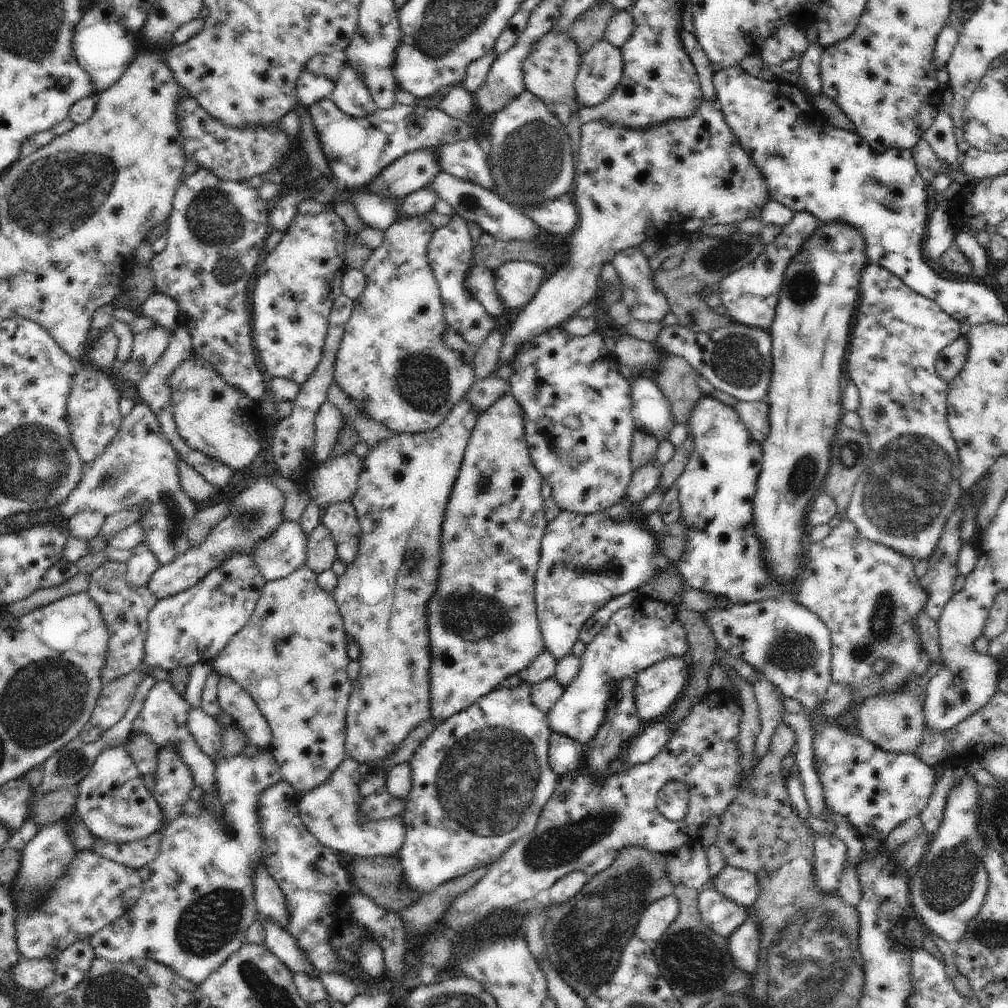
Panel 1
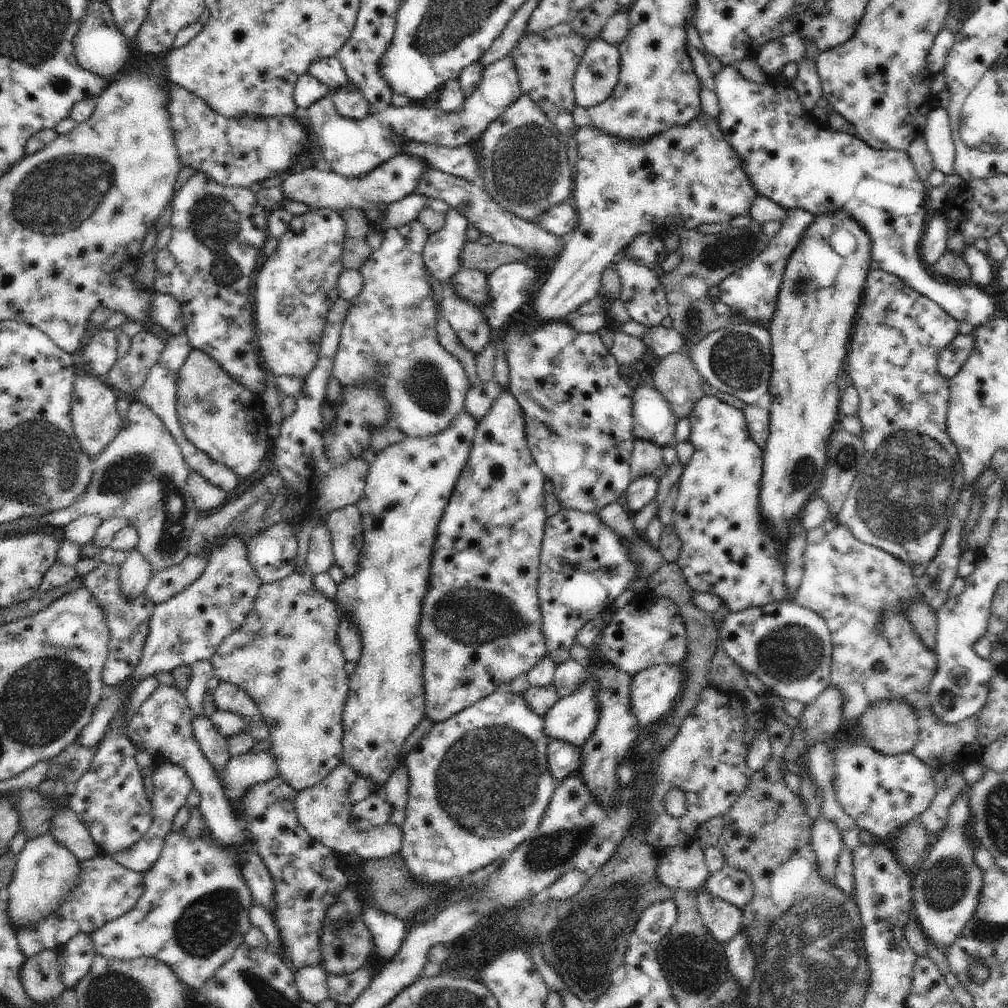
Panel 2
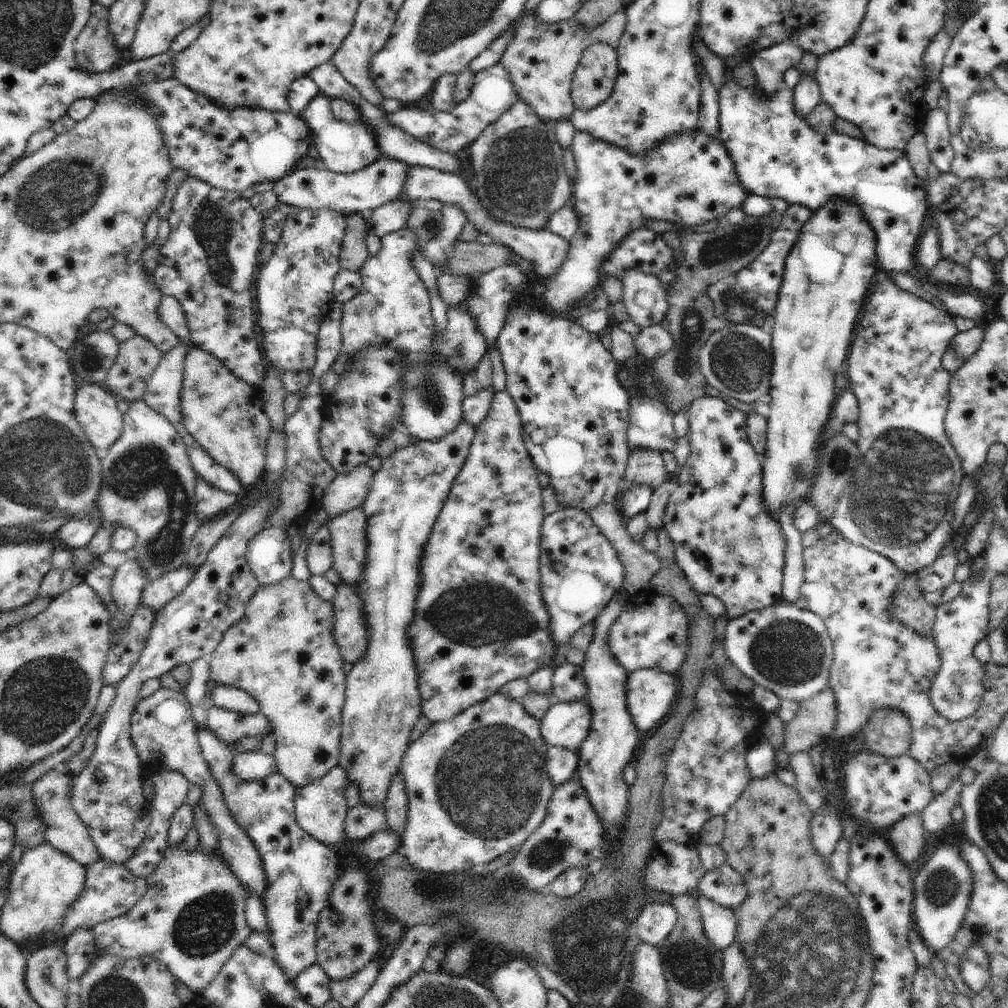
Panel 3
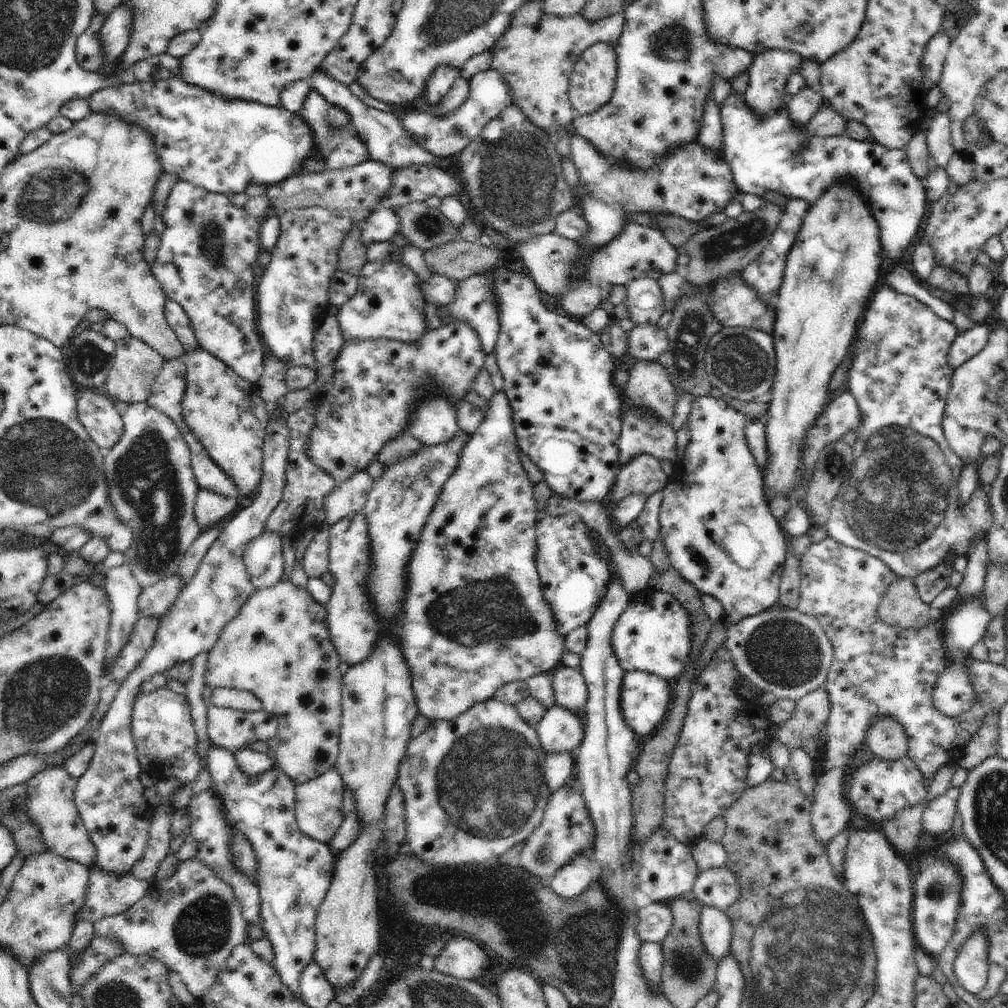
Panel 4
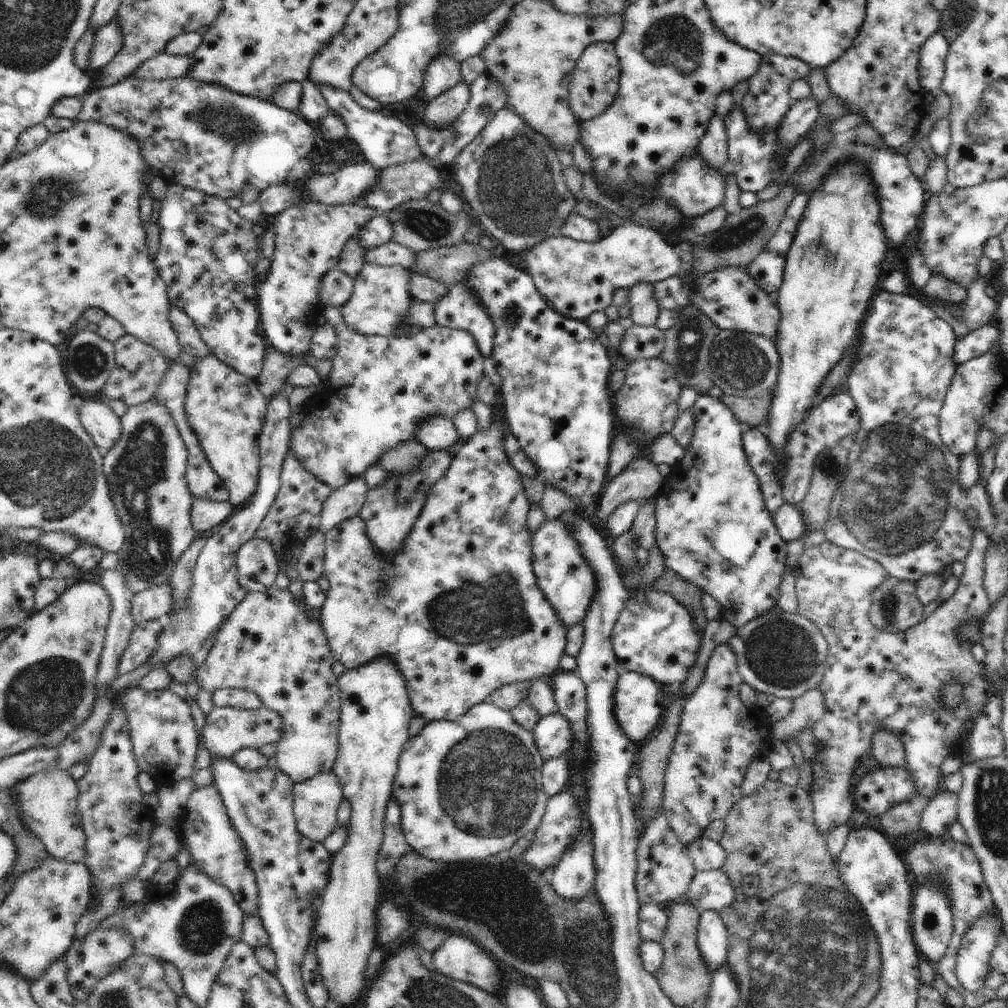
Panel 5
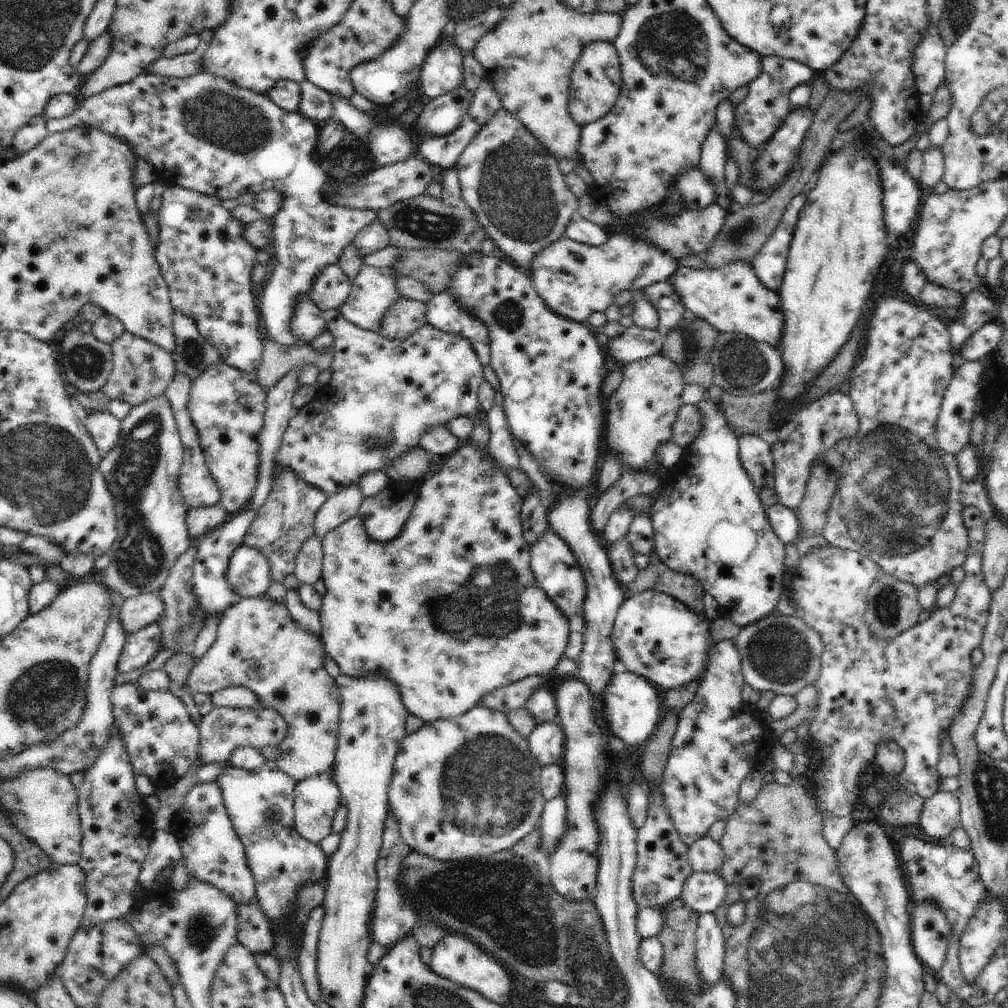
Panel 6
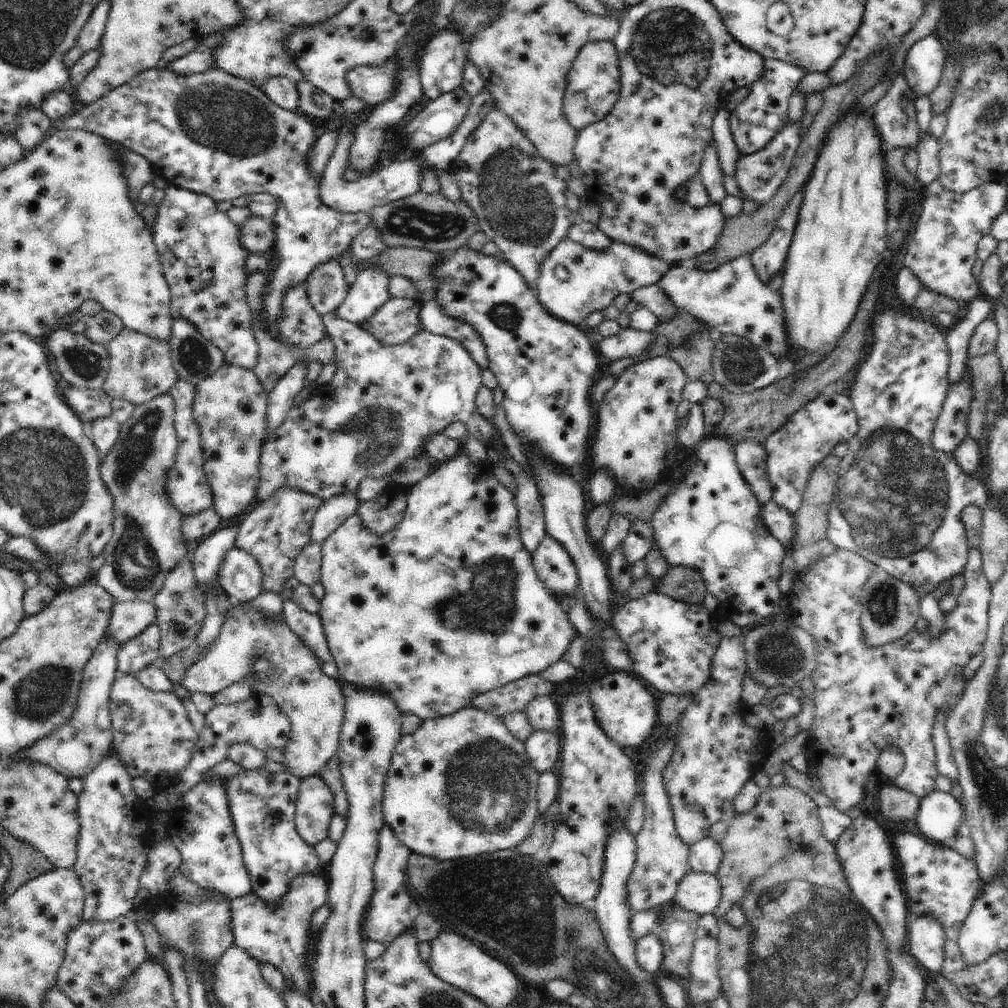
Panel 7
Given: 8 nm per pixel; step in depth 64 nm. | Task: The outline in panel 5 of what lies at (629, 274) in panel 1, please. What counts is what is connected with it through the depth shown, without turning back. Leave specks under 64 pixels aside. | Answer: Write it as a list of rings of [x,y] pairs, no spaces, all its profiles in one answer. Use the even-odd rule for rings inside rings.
[[[640,283],[629,288],[628,306],[631,310],[629,317],[634,325],[654,326],[660,314],[658,305],[658,301],[654,298],[653,284]]]

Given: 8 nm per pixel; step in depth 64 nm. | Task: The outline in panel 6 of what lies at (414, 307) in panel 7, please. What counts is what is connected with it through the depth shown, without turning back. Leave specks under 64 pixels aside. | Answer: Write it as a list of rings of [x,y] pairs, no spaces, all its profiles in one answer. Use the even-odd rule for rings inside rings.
[[[401,297],[388,308],[376,334],[388,340],[406,340],[426,324],[426,303]]]

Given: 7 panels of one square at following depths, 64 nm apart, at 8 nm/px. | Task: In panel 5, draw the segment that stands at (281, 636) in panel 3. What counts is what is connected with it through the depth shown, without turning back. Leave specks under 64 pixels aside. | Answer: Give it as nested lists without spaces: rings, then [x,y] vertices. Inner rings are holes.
[[[272,585],[262,592],[249,592],[247,597],[224,618],[216,640],[204,662],[195,668],[194,680],[200,690],[216,692],[225,688],[246,689],[254,692],[263,702],[263,707],[278,713],[283,720],[282,738],[277,742],[276,760],[280,771],[285,772],[295,783],[301,783],[321,772],[333,770],[338,752],[341,696],[338,677],[332,672],[334,656],[328,648],[321,622],[310,616],[311,608],[296,602],[294,594]]]

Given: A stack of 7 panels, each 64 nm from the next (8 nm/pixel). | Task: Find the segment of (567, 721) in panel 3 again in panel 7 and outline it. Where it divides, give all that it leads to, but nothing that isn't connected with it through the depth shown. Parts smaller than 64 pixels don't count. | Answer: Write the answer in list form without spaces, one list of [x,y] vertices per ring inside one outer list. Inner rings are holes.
[[[533,732],[525,740],[526,756],[538,774],[557,769],[560,763],[562,735],[560,732]]]

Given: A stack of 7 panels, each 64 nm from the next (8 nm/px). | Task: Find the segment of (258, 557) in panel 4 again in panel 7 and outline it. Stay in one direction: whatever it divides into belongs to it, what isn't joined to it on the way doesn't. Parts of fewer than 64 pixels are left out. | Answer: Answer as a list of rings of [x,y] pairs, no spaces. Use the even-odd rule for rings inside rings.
[[[233,548],[224,556],[218,572],[218,584],[235,602],[247,603],[262,592],[264,573],[258,560],[244,550]]]

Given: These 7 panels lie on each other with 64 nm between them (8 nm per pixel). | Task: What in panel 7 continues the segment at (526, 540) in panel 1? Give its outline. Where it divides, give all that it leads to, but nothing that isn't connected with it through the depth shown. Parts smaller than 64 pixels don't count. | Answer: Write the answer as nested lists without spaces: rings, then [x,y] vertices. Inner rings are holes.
[[[461,450],[452,460],[435,464],[428,476],[424,476],[420,482],[408,488],[406,510],[395,530],[387,532],[384,536],[376,536],[362,524],[360,515],[356,512],[321,544],[323,555],[320,582],[324,585],[325,595],[320,600],[321,607],[318,613],[323,620],[324,636],[330,654],[336,661],[337,678],[342,687],[344,684],[352,684],[356,690],[358,688],[380,690],[394,700],[396,708],[401,713],[416,714],[424,721],[450,716],[470,705],[474,696],[478,694],[490,692],[528,674],[538,674],[560,661],[568,650],[572,640],[576,638],[576,630],[568,618],[568,613],[562,610],[559,601],[538,578],[532,566],[532,556],[526,550],[521,537],[515,493],[509,488],[504,488],[496,480],[496,476],[489,469],[491,465],[474,464]]]

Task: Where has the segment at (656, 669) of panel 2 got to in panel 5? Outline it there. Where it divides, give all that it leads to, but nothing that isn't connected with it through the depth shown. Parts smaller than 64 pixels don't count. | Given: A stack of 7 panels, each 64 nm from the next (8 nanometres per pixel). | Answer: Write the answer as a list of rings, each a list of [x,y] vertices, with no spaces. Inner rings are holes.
[[[628,671],[622,674],[614,688],[614,716],[622,732],[630,738],[630,742],[638,745],[640,740],[644,743],[656,732],[658,722],[664,712],[663,686],[658,684],[654,678]]]

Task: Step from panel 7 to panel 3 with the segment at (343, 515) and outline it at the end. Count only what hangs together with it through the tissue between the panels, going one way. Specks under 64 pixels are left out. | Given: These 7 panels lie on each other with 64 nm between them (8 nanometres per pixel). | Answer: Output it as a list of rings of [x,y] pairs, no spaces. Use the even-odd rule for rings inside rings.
[[[366,464],[353,468],[350,474],[337,474],[322,496],[322,507],[328,519],[334,520],[354,508],[362,508],[372,484],[372,476],[374,472]]]

